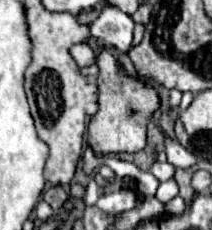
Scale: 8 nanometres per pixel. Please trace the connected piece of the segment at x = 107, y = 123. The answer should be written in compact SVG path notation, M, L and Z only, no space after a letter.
M103 48L97 56L97 102L99 110L93 114L89 122L87 144L95 150L95 154L111 154L111 152L139 152L147 144L147 122L159 110L161 98L159 92L143 82L141 78L125 76L119 60Z

